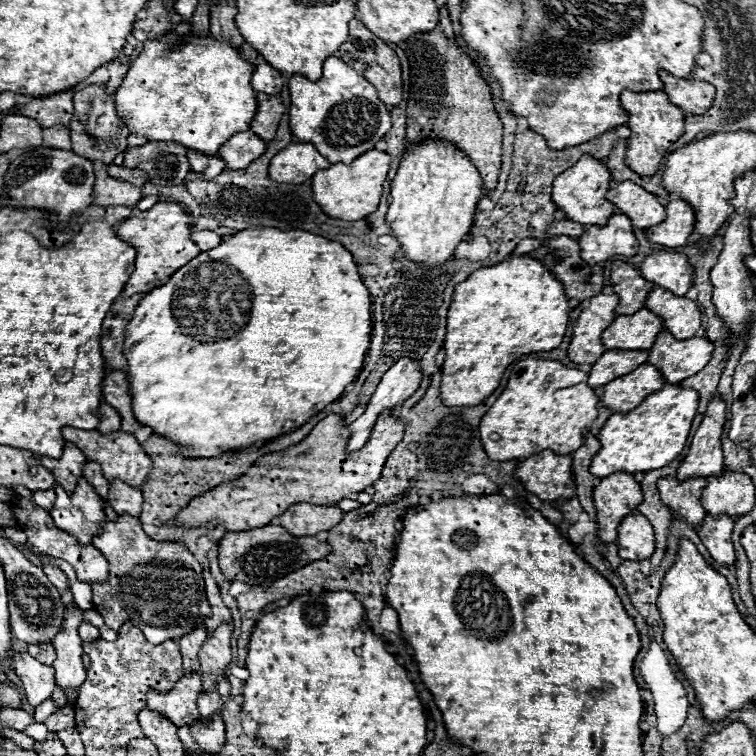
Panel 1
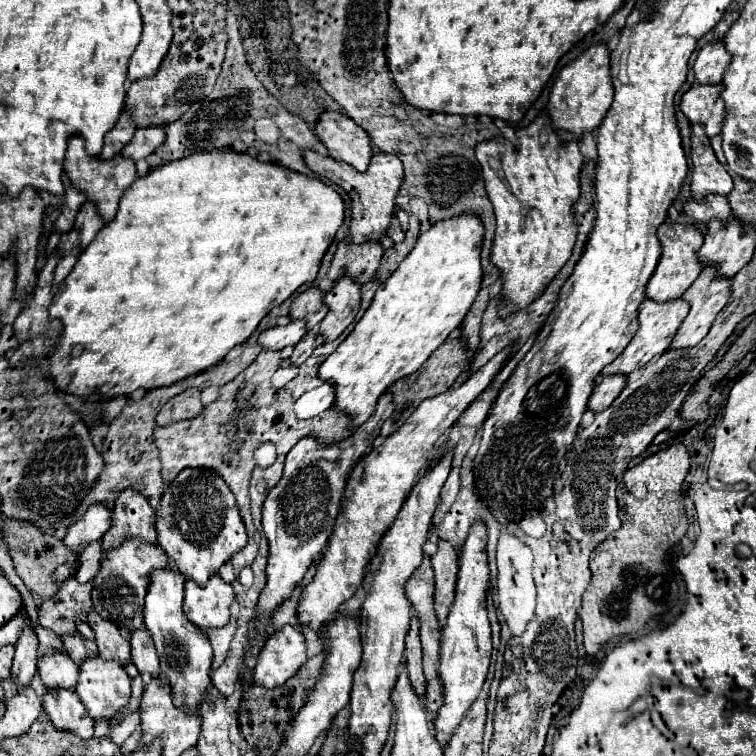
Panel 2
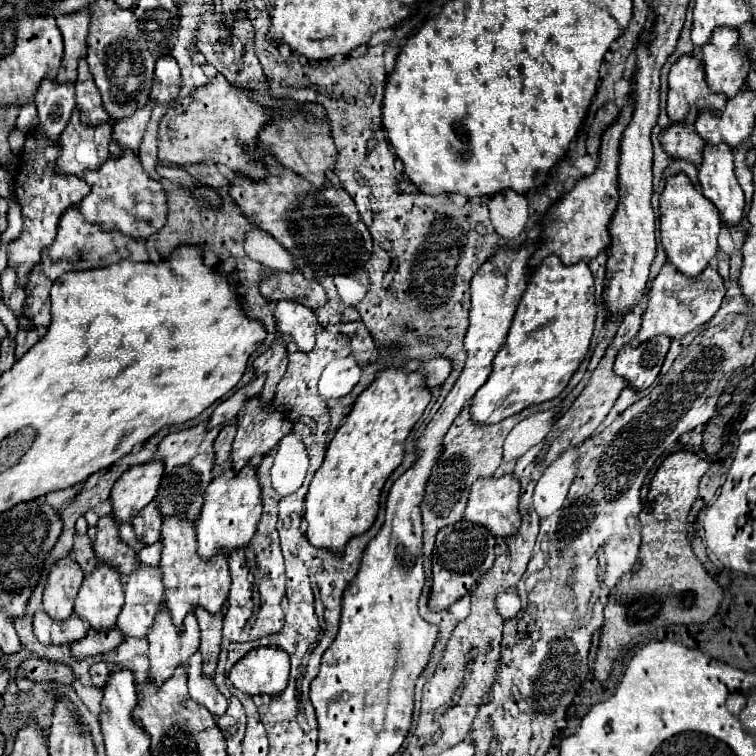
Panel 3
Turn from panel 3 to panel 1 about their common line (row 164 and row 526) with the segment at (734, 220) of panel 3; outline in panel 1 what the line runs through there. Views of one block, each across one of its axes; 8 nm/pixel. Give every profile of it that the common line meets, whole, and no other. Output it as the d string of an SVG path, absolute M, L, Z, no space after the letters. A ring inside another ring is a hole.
M706 514L698 536L704 542L704 546L708 548L708 552L712 554L712 558L720 564L732 566L734 564L734 546L730 542L732 536L732 528L734 528L734 518L728 514L722 514L718 518Z

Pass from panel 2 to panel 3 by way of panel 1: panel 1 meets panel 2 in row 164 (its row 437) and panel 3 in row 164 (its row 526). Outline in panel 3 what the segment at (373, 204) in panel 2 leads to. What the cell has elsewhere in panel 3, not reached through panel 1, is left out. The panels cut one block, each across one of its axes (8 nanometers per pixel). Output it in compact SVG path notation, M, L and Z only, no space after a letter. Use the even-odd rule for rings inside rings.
M224 76L212 78L202 88L196 88L192 100L184 106L172 106L166 110L158 124L158 156L162 162L172 164L226 164L230 170L248 174L248 176L264 176L262 164L250 160L250 152L256 150L258 130L268 120L268 110L260 108L248 92L240 88L232 88L224 80Z

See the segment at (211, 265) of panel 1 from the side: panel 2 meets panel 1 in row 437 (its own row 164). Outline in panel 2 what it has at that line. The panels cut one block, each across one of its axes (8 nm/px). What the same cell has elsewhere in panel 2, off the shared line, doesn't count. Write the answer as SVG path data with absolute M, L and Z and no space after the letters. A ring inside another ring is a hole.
M222 148L216 152L194 152L150 170L146 176L136 178L128 192L124 192L116 218L110 224L104 224L96 238L88 244L88 248L80 252L76 266L50 304L50 318L58 318L62 322L62 334L50 358L50 376L54 378L56 386L68 394L88 396L88 392L96 392L96 396L108 400L120 394L128 396L136 388L152 390L168 386L210 368L212 364L220 362L220 358L224 358L236 344L244 342L274 306L280 306L302 284L316 278L320 260L332 244L334 234L342 226L342 222L344 198L332 186L324 184L318 178L310 178L306 174L284 168L276 162L264 162L256 156L250 156L248 152L236 152L232 148Z

